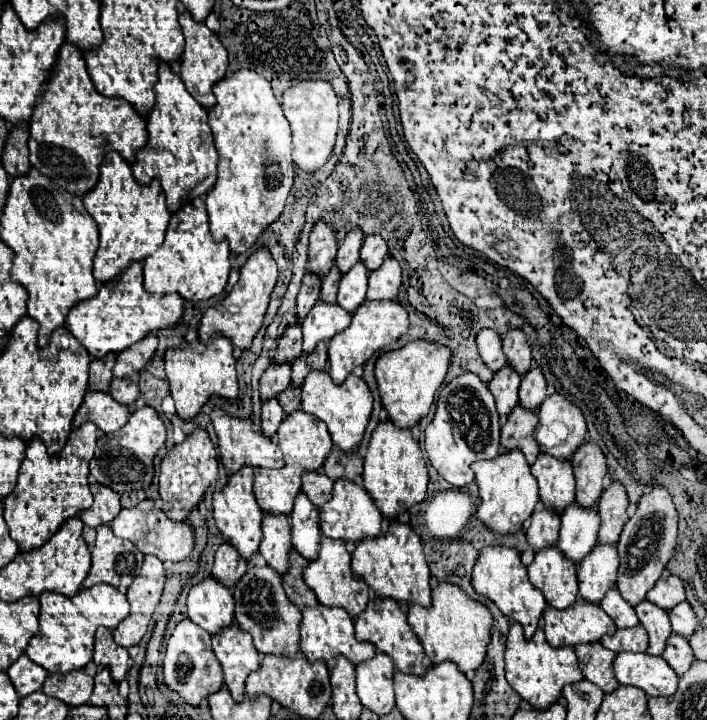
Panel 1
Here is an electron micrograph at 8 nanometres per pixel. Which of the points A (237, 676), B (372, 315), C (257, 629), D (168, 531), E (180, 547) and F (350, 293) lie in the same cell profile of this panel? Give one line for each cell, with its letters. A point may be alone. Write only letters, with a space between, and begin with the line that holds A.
A
B
C
D E
F

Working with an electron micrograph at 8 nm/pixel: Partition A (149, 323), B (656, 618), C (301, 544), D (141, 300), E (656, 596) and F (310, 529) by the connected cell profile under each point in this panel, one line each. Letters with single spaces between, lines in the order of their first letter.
A D
B
C F
E

